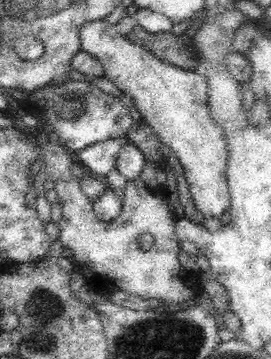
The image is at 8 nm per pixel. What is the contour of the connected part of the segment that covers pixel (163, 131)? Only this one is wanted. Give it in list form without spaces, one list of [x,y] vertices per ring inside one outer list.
[[[106,20],[90,21],[89,24],[82,25],[79,37],[80,50],[89,53],[102,63],[104,77],[133,99],[134,107],[141,114],[142,121],[153,128],[161,143],[168,145],[168,149],[175,152],[174,155],[180,160],[196,208],[205,218],[221,217],[230,207],[230,193],[226,180],[228,145],[223,128],[215,122],[209,110],[207,76],[161,61],[151,51],[131,42],[126,36],[121,36]]]

